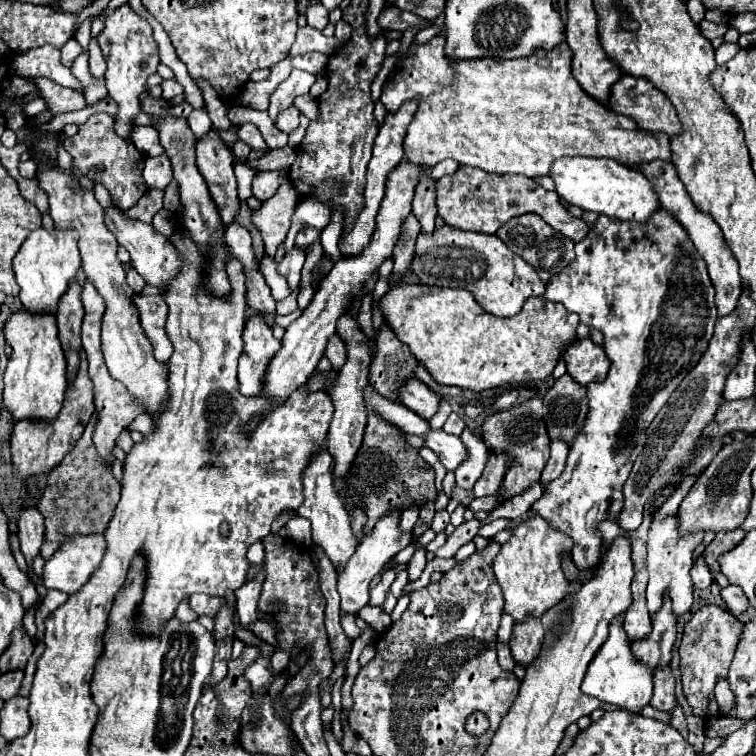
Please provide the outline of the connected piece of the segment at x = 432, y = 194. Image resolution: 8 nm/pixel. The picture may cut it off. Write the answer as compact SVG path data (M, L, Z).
M426 172L420 174L418 178L412 208L414 208L412 212L422 224L422 232L430 234L434 230L434 218L438 214L438 208L436 208L436 180Z

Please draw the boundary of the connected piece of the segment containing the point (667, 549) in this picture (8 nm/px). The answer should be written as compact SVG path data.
M676 514L664 518L664 520L654 520L650 530L648 530L648 556L646 556L646 570L650 574L648 590L646 590L646 600L648 600L648 610L654 614L662 606L662 594L668 590L672 598L672 610L676 616L682 616L684 612L690 610L692 606L692 578L690 578L690 568L692 568L692 554L694 548L702 542L704 532L692 532L692 534L680 534Z

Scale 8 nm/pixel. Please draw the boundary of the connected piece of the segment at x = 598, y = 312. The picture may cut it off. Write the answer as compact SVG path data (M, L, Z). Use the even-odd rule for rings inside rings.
M660 206L644 226L638 226L638 222L616 222L616 218L598 216L586 238L576 244L574 262L568 270L562 270L552 278L544 296L550 302L564 304L566 310L576 312L582 324L598 328L604 334L604 350L612 362L606 380L586 386L588 418L570 446L564 472L546 486L542 498L532 506L532 512L548 518L554 528L574 540L574 564L580 566L580 570L596 570L602 562L602 536L598 524L604 520L618 520L624 506L622 488L646 442L646 428L708 348L718 318L714 288L704 258L696 254L696 248L688 234L684 234L684 228L680 228L680 222Z

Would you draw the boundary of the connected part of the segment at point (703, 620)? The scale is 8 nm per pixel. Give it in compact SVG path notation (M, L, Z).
M706 606L700 608L684 626L684 636L680 642L680 658L682 658L682 686L688 704L692 706L694 714L708 720L706 706L714 698L716 680L728 674L730 662L734 658L734 650L738 646L742 632L742 624L720 606Z

